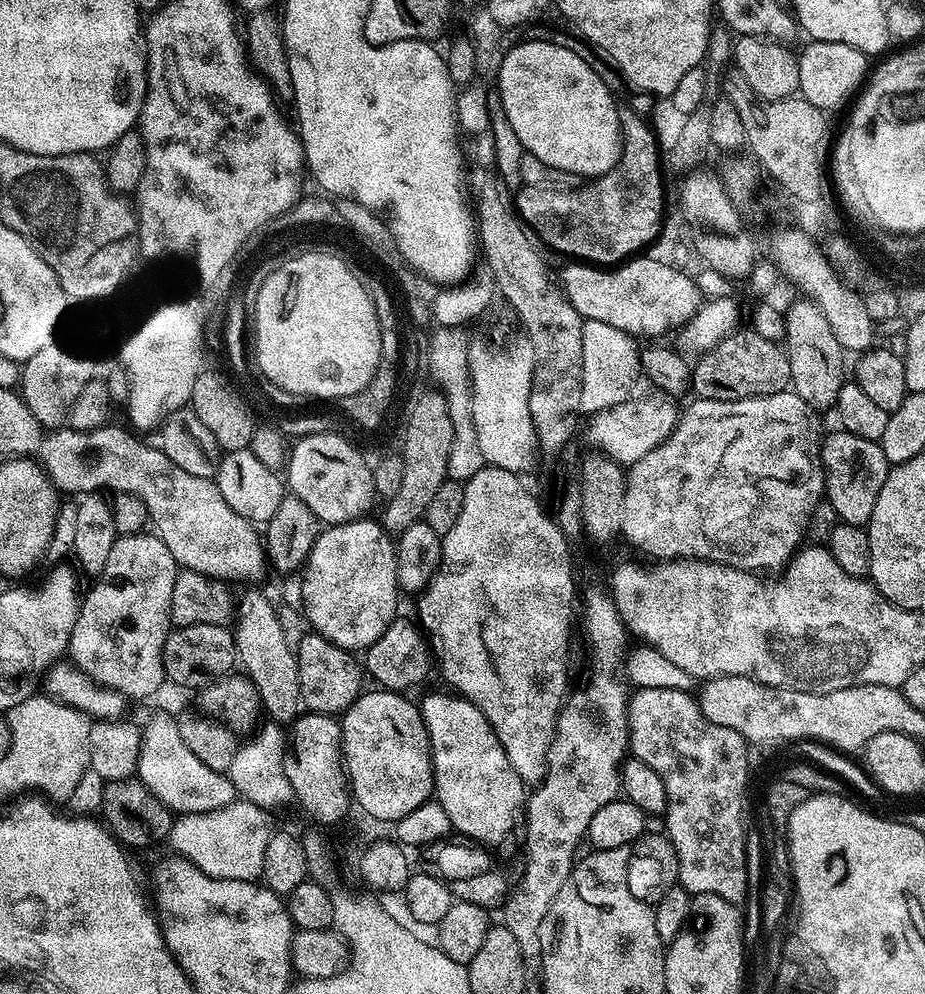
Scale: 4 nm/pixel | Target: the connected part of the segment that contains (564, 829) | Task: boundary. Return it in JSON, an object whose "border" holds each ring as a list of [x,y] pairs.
{"border":[[[607,591],[594,592],[585,602],[584,630],[588,634],[588,642],[592,646],[592,652],[596,655],[596,673],[589,678],[588,685],[586,685],[585,688],[580,689],[576,693],[573,691],[571,695],[563,701],[560,716],[556,720],[556,733],[554,734],[552,745],[548,751],[548,769],[544,775],[544,781],[542,781],[541,784],[535,785],[533,792],[536,793],[534,793],[533,796],[531,793],[526,800],[526,815],[522,820],[522,828],[524,824],[524,873],[521,874],[520,881],[518,881],[517,884],[514,884],[514,887],[511,891],[509,891],[502,905],[502,911],[504,911],[502,927],[506,930],[510,930],[510,934],[514,934],[515,940],[518,941],[518,950],[522,950],[522,958],[524,959],[525,969],[532,974],[539,973],[540,970],[540,931],[542,930],[542,922],[546,918],[546,914],[550,910],[550,906],[554,902],[554,898],[558,894],[558,890],[562,890],[562,882],[566,882],[566,878],[572,873],[572,865],[578,856],[576,847],[579,846],[580,840],[582,844],[582,841],[588,835],[590,818],[594,818],[594,814],[598,814],[598,810],[602,810],[602,806],[606,806],[606,802],[617,799],[617,797],[621,795],[620,766],[624,763],[626,753],[629,751],[627,727],[627,705],[629,693],[627,691],[624,692],[623,686],[616,681],[616,659],[619,658],[620,654],[622,656],[625,653],[626,647],[624,648],[624,636],[626,637],[626,629],[622,621],[620,621],[620,616],[616,613],[616,606],[613,604],[611,595],[609,595]]]}

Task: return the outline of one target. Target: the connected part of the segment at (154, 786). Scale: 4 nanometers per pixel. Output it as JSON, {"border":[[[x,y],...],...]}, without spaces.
{"border":[[[164,712],[150,717],[148,725],[143,725],[140,737],[140,756],[136,762],[136,776],[148,787],[150,794],[154,794],[154,798],[158,798],[158,802],[162,802],[174,814],[218,810],[237,799],[234,786],[228,780],[227,775],[210,770],[210,766],[198,762],[198,758],[182,742],[182,734],[178,734],[177,717],[167,716]]]}

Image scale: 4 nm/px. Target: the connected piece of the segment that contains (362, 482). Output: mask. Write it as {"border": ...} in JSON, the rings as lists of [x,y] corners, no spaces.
{"border":[[[339,432],[299,437],[291,445],[286,465],[286,484],[291,495],[302,498],[302,502],[306,502],[317,518],[328,526],[367,517],[368,507],[374,501],[373,465],[364,461],[363,454],[348,438]]]}

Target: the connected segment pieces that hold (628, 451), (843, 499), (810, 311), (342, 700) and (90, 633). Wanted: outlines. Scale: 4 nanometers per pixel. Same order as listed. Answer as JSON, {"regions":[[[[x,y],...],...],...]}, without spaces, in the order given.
{"regions":[[[[665,397],[638,400],[631,398],[603,409],[593,415],[594,425],[588,434],[603,455],[606,455],[621,466],[631,466],[643,455],[648,454],[654,446],[661,444],[672,433],[678,419],[678,410]]],[[[835,430],[823,437],[820,462],[824,470],[824,496],[834,506],[837,517],[845,524],[867,525],[874,514],[874,502],[888,477],[890,467],[886,454],[882,454],[875,440],[858,438],[843,430]]],[[[796,298],[784,312],[786,322],[786,351],[790,362],[791,391],[797,392],[811,408],[831,409],[836,403],[842,386],[846,383],[844,376],[844,347],[834,338],[830,322],[818,310],[818,306],[807,298]]],[[[315,634],[307,635],[301,638],[300,646],[297,645],[294,650],[303,707],[308,712],[320,712],[324,716],[335,717],[343,714],[362,695],[361,661],[353,653],[334,646],[326,638]]],[[[159,535],[120,536],[96,584],[81,599],[67,655],[95,684],[122,693],[129,701],[152,696],[163,684],[164,643],[172,624],[170,594],[178,565]]]]}

